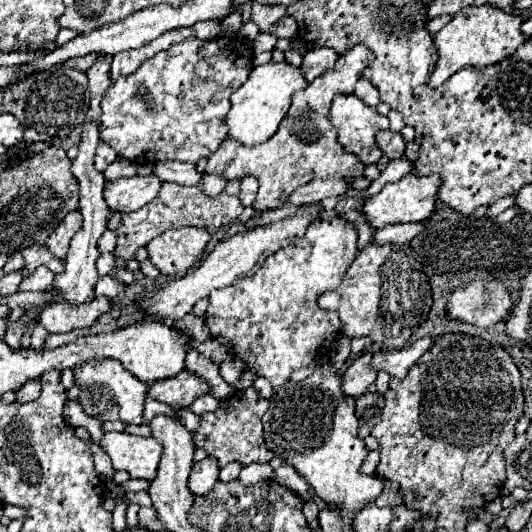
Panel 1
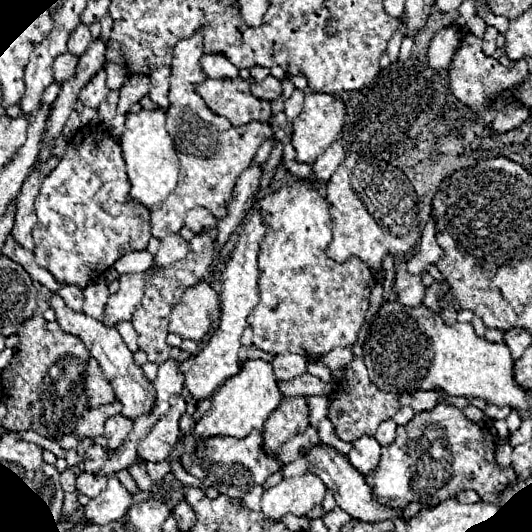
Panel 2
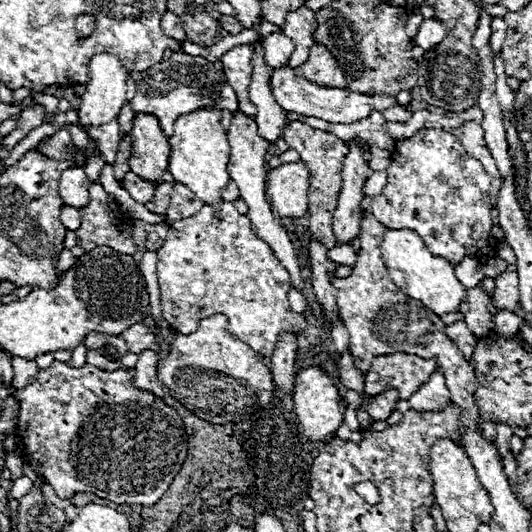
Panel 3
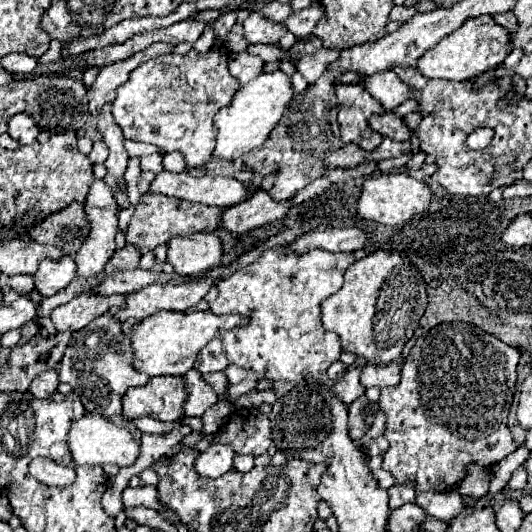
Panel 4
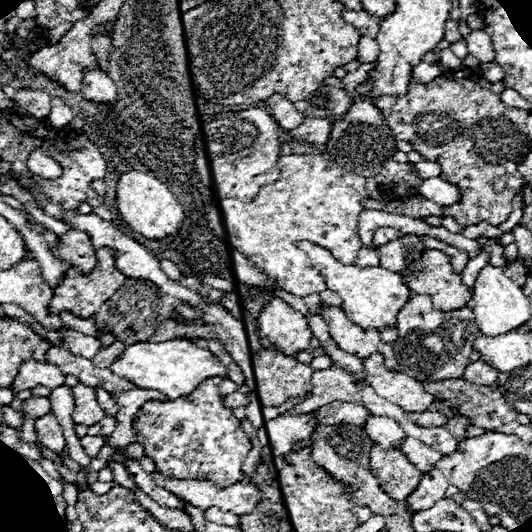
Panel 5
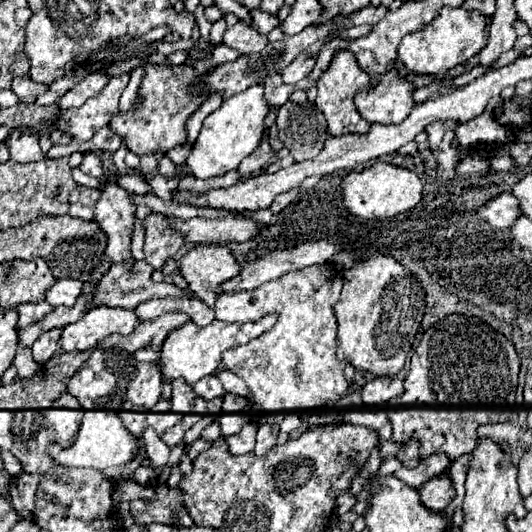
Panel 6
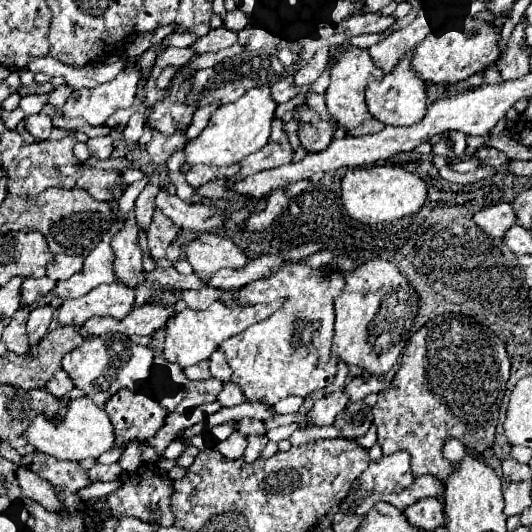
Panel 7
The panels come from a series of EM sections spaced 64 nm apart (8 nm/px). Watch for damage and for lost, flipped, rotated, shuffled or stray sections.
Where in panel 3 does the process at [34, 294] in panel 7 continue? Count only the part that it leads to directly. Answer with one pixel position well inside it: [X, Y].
[273, 10]

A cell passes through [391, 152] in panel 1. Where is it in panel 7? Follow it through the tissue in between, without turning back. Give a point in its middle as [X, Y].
[404, 94]

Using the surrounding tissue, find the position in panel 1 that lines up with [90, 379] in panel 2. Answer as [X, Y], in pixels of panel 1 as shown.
[61, 225]

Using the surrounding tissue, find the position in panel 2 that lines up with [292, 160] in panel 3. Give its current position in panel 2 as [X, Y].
[179, 331]

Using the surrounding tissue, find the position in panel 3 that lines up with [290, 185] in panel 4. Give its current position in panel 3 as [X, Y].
[344, 299]

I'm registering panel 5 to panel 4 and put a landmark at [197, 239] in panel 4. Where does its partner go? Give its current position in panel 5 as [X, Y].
[276, 340]

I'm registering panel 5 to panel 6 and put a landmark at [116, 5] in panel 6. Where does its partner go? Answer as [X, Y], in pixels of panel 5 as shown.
[128, 531]

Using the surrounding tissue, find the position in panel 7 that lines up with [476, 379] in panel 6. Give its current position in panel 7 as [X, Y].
[467, 378]

